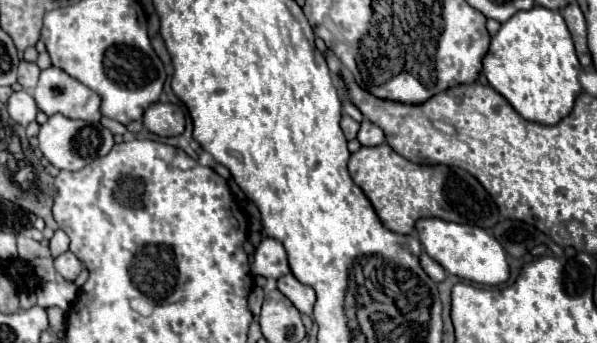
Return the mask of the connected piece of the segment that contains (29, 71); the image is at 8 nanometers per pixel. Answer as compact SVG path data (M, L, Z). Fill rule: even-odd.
M20 61L20 67L18 67L18 81L22 83L22 87L24 87L26 91L36 87L36 83L38 83L38 75L40 75L40 69L38 69L36 63Z

